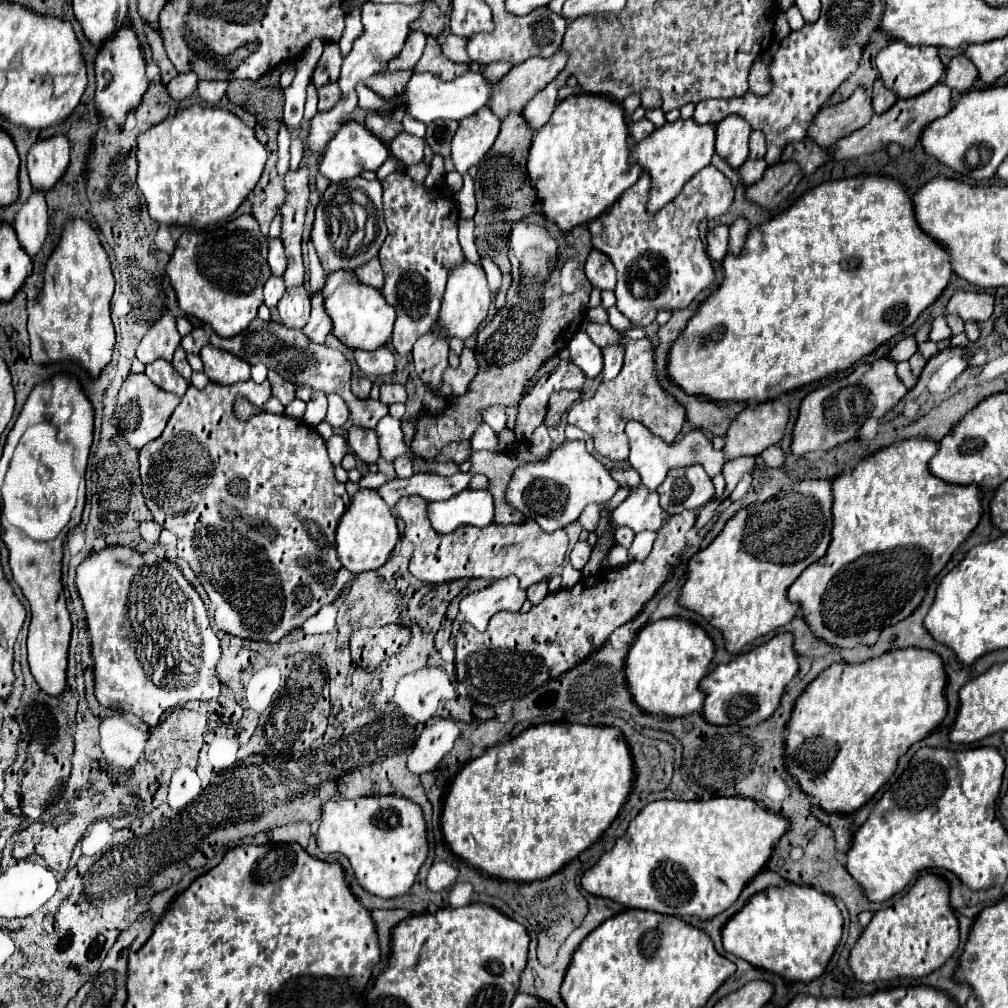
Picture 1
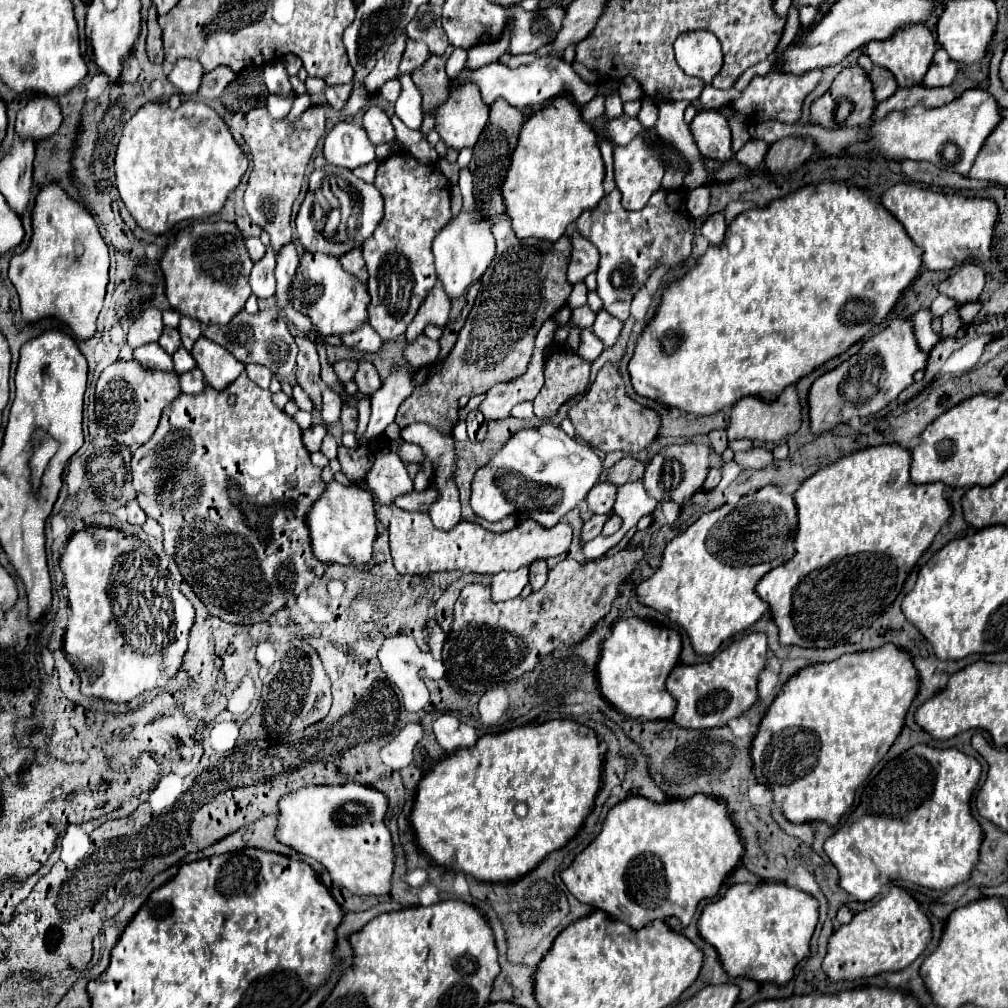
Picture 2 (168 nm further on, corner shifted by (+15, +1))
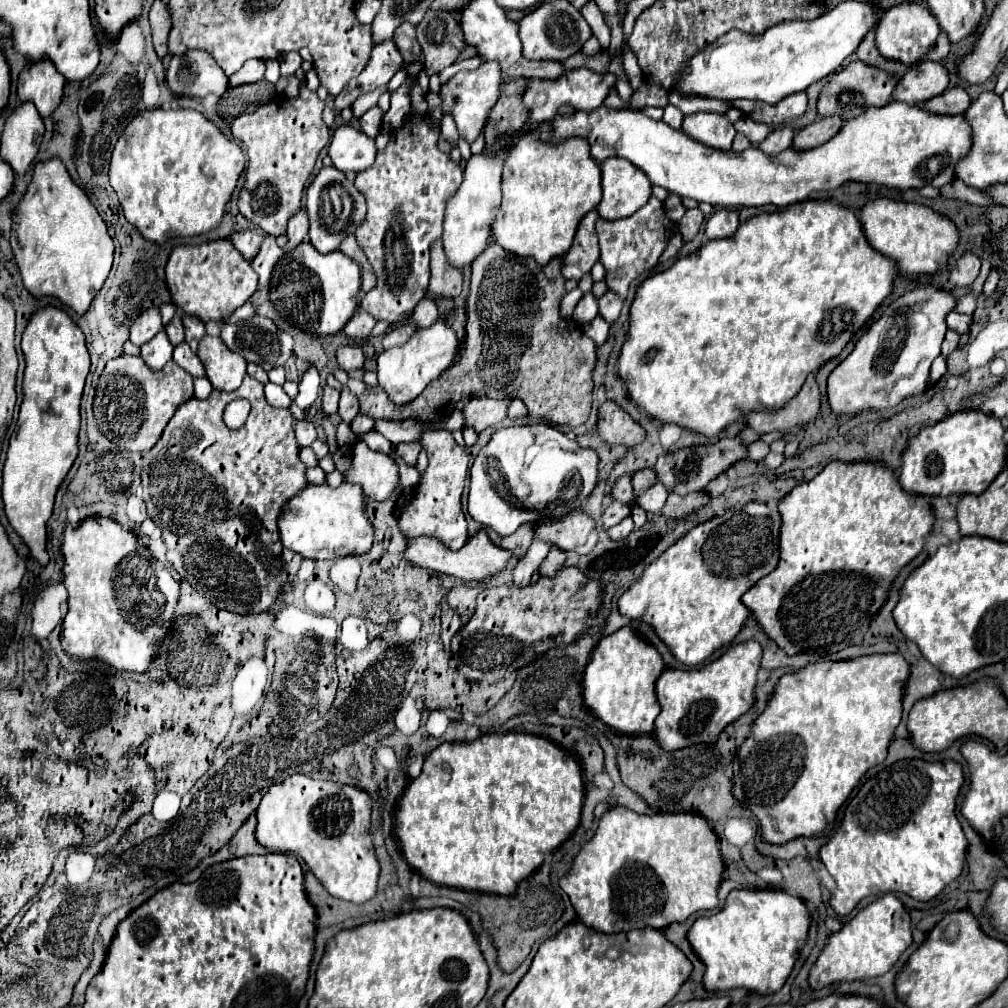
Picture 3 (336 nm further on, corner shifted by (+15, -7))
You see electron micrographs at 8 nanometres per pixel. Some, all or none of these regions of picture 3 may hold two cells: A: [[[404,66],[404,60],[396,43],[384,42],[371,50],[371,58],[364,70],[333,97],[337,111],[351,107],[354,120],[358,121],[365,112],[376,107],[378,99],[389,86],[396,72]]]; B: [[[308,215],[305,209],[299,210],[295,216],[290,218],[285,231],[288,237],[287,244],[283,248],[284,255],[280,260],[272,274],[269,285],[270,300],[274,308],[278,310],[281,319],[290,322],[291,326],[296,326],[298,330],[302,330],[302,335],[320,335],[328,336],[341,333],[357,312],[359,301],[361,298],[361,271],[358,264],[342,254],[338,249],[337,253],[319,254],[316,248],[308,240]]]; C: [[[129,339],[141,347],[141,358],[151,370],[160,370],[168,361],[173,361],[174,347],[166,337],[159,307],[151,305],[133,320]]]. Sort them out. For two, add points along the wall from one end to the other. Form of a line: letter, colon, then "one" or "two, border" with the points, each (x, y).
A: two, border (385, 89), (377, 88), (366, 92), (360, 95), (351, 106)
B: two, border (307, 240), (302, 241), (289, 253), (284, 253)
C: two, border (164, 329), (152, 337), (141, 347)

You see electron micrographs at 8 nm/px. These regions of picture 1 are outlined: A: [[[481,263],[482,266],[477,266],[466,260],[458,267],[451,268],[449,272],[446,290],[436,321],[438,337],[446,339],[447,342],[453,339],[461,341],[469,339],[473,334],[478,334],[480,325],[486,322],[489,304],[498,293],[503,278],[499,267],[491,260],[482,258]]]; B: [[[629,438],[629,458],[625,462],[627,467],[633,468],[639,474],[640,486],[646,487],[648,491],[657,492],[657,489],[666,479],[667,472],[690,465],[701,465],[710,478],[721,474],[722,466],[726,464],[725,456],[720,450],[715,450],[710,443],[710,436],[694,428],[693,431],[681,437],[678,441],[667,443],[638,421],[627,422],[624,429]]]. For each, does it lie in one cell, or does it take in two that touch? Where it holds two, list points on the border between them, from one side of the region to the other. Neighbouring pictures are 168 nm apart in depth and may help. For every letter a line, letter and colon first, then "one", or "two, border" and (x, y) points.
A: two, border (482, 266), (487, 286), (493, 298)
B: one

